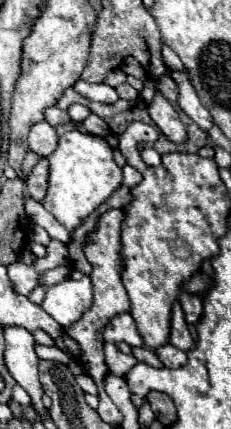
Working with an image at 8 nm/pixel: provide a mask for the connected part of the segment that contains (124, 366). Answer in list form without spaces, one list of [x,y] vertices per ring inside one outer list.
[[[106,344],[104,350],[106,350],[106,364],[110,372],[116,376],[124,376],[136,364],[136,358],[132,354],[122,354],[116,348],[116,344]]]

